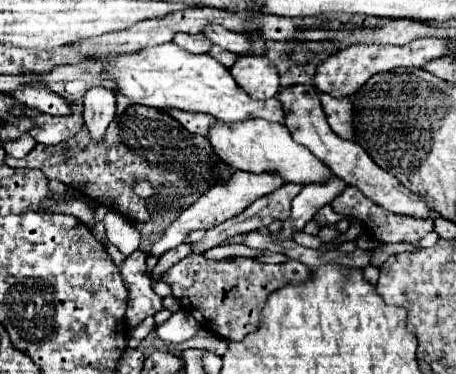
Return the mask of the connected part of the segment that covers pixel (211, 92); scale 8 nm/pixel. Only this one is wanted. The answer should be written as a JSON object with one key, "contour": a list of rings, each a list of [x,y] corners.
{"contour":[[[173,42],[145,48],[135,54],[119,54],[113,58],[97,58],[109,66],[105,76],[117,82],[119,92],[135,104],[151,108],[179,108],[187,112],[205,112],[221,122],[243,122],[251,118],[265,118],[269,122],[285,124],[285,112],[277,98],[253,100],[233,80],[229,68],[209,54],[191,54]]]}

